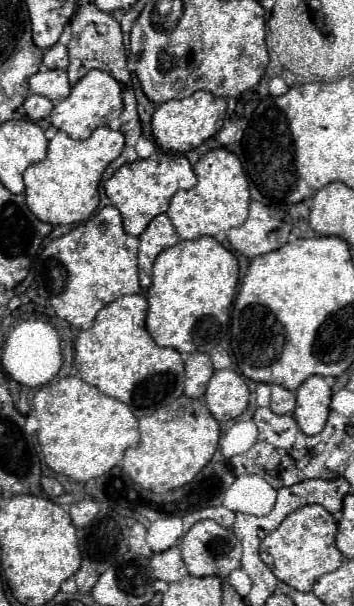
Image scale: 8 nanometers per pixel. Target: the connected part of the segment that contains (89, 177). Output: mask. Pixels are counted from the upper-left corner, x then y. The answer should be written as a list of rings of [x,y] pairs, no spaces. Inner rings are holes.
[[[99,127],[81,141],[71,139],[65,131],[57,131],[49,141],[47,157],[35,165],[29,165],[23,173],[29,209],[41,221],[53,225],[75,225],[87,219],[99,203],[98,188],[103,171],[121,155],[123,143],[123,133],[109,127]]]

